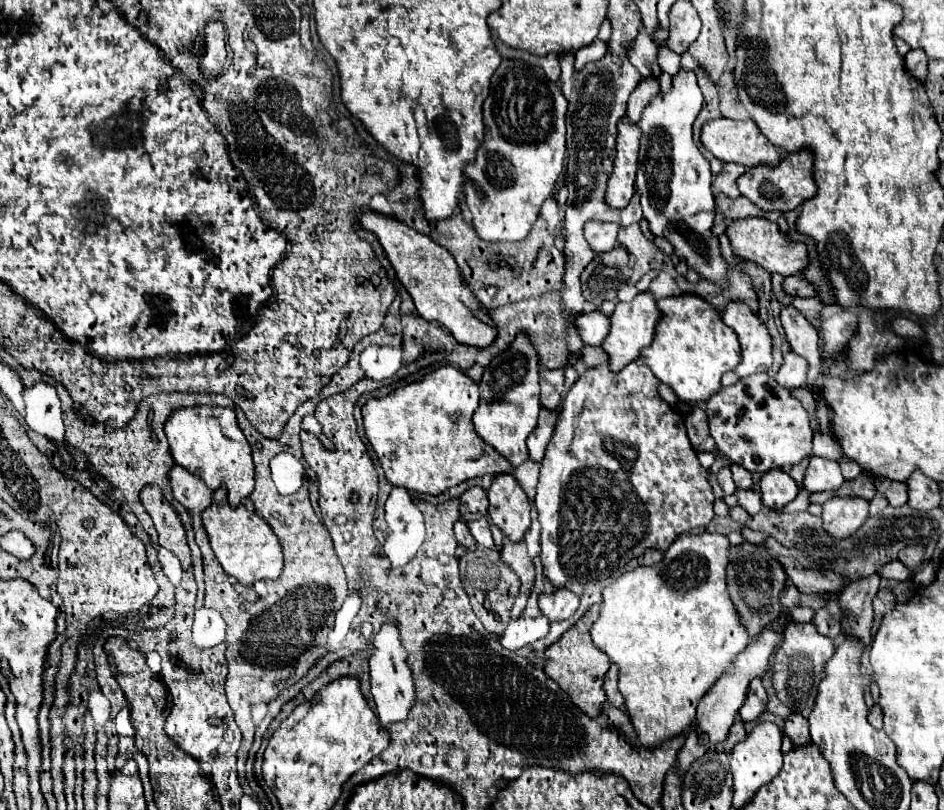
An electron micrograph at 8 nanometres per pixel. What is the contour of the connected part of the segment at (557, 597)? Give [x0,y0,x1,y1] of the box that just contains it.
[539,587,579,621]

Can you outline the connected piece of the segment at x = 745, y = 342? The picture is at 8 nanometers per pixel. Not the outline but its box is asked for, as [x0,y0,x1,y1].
[723,303,773,377]

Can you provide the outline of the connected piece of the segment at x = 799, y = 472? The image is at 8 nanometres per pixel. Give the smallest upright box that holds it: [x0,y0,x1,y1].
[783,459,809,487]

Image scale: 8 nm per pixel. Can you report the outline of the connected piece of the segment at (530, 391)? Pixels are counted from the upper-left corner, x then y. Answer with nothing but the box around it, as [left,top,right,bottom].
[473,335,541,469]

